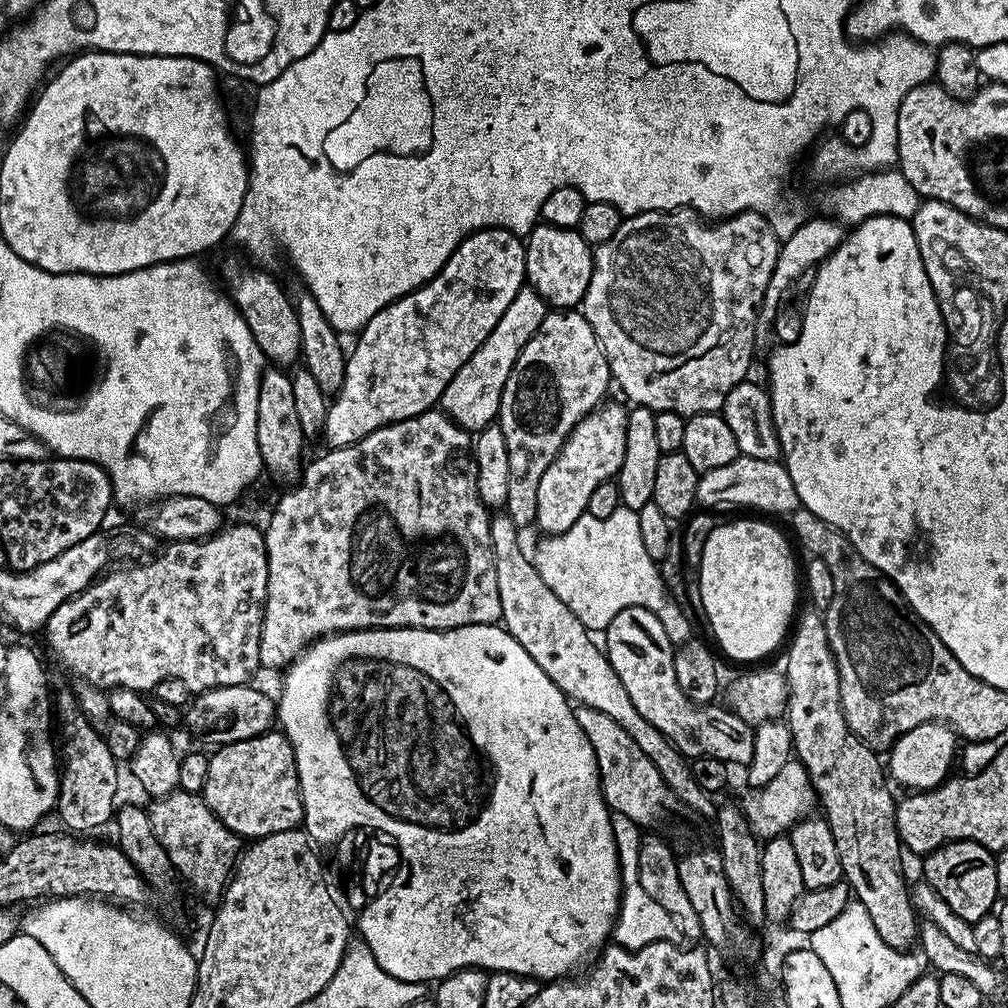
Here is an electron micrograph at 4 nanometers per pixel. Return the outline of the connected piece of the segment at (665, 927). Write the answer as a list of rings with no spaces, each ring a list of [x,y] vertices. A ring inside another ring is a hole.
[[[612,816],[614,842],[620,859],[620,913],[616,915],[616,927],[612,930],[611,939],[621,948],[629,948],[631,952],[642,946],[650,946],[650,942],[676,942],[681,939],[678,926],[666,914],[663,906],[658,906],[650,894],[646,894],[646,886],[642,886],[642,878],[638,878],[638,850],[642,839],[641,825],[630,822],[625,816]]]

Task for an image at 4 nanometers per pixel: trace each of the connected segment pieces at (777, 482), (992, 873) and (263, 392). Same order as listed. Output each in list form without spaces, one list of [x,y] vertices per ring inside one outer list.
[[[738,455],[734,462],[726,462],[726,466],[718,466],[718,470],[700,473],[698,490],[696,491],[696,502],[701,509],[712,510],[715,504],[737,504],[740,508],[753,508],[753,513],[768,514],[773,512],[776,516],[787,517],[800,507],[800,499],[794,490],[794,482],[790,482],[790,474],[785,470],[780,460],[763,460],[762,458],[750,458]]]
[[[955,840],[935,848],[923,857],[923,883],[931,888],[962,918],[966,923],[977,924],[984,916],[997,907],[1000,891],[998,890],[998,870],[996,856],[990,849],[973,840]]]
[[[268,366],[260,375],[258,386],[258,450],[262,454],[263,471],[281,480],[284,486],[292,486],[299,481],[302,471],[300,455],[306,444],[301,423],[298,422],[291,382],[291,375],[287,371]]]

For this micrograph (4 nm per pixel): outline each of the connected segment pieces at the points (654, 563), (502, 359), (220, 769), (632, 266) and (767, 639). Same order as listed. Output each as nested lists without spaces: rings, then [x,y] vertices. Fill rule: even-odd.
[[[621,506],[614,510],[614,514],[610,514],[610,518],[594,518],[587,514],[578,518],[578,522],[570,526],[570,530],[544,538],[536,548],[536,556],[534,552],[534,563],[538,574],[542,574],[542,582],[546,582],[546,586],[550,586],[550,590],[554,590],[554,594],[558,594],[558,598],[562,598],[566,606],[570,606],[574,618],[578,618],[578,622],[582,622],[582,626],[593,634],[603,633],[610,622],[614,622],[614,614],[630,606],[638,606],[650,610],[650,614],[654,614],[654,618],[662,622],[673,646],[684,645],[693,639],[694,620],[682,614],[680,605],[663,584],[658,561],[646,554],[646,545],[638,530],[638,512],[634,510]]]
[[[522,287],[514,294],[514,302],[498,318],[498,326],[490,330],[490,338],[470,354],[466,366],[450,378],[446,390],[440,396],[439,407],[456,424],[470,434],[481,432],[499,417],[502,390],[506,386],[506,378],[510,378],[510,370],[514,370],[514,362],[518,354],[522,354],[522,346],[534,338],[538,326],[547,318],[550,305],[530,287]]]
[[[271,730],[258,737],[247,738],[245,741],[219,745],[209,755],[208,761],[210,770],[206,774],[206,786],[202,793],[204,801],[206,806],[210,806],[210,810],[235,836],[259,838],[278,834],[282,830],[301,827],[304,807],[300,797],[300,783],[296,773],[294,750],[283,732]]]
[[[691,210],[640,212],[637,216],[621,219],[618,230],[614,230],[614,238],[595,245],[590,286],[582,301],[582,311],[586,322],[590,322],[602,346],[604,356],[608,359],[615,387],[618,386],[624,391],[623,399],[629,405],[649,408],[654,413],[676,412],[685,418],[707,412],[719,413],[726,402],[726,394],[730,394],[734,386],[749,379],[752,351],[756,348],[756,316],[758,320],[758,313],[764,303],[766,286],[770,286],[770,278],[774,274],[774,266],[778,262],[782,242],[774,234],[768,219],[757,212],[739,212],[737,216],[730,216],[713,223],[716,224],[713,228],[708,224],[711,223],[705,222]]]
[[[752,518],[756,520],[732,520],[729,524],[724,522],[717,523],[714,530],[710,530],[710,538],[706,538],[706,546],[702,546],[702,562],[699,566],[700,574],[700,593],[702,594],[702,606],[704,607],[703,619],[708,619],[708,624],[712,627],[712,636],[716,639],[715,647],[725,652],[732,660],[756,660],[752,662],[760,662],[763,656],[768,656],[776,647],[785,643],[786,637],[789,635],[790,629],[794,624],[794,617],[797,615],[796,608],[796,580],[798,584],[798,568],[796,572],[796,556],[792,553],[793,545],[790,543],[789,537],[779,532],[772,524],[767,524],[767,519]]]

